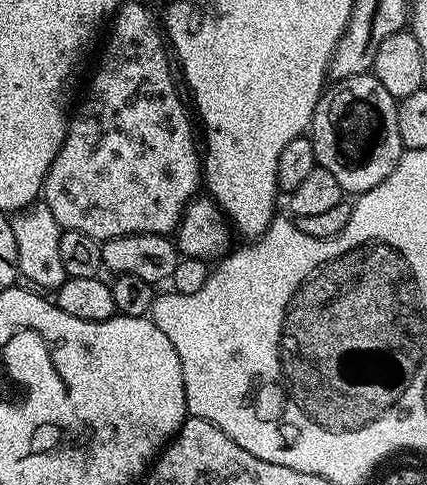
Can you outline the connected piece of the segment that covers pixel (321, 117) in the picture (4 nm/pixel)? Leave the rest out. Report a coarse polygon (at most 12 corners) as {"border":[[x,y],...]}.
{"border":[[374,72],[324,88],[318,168],[358,195],[405,152],[397,99]]}

